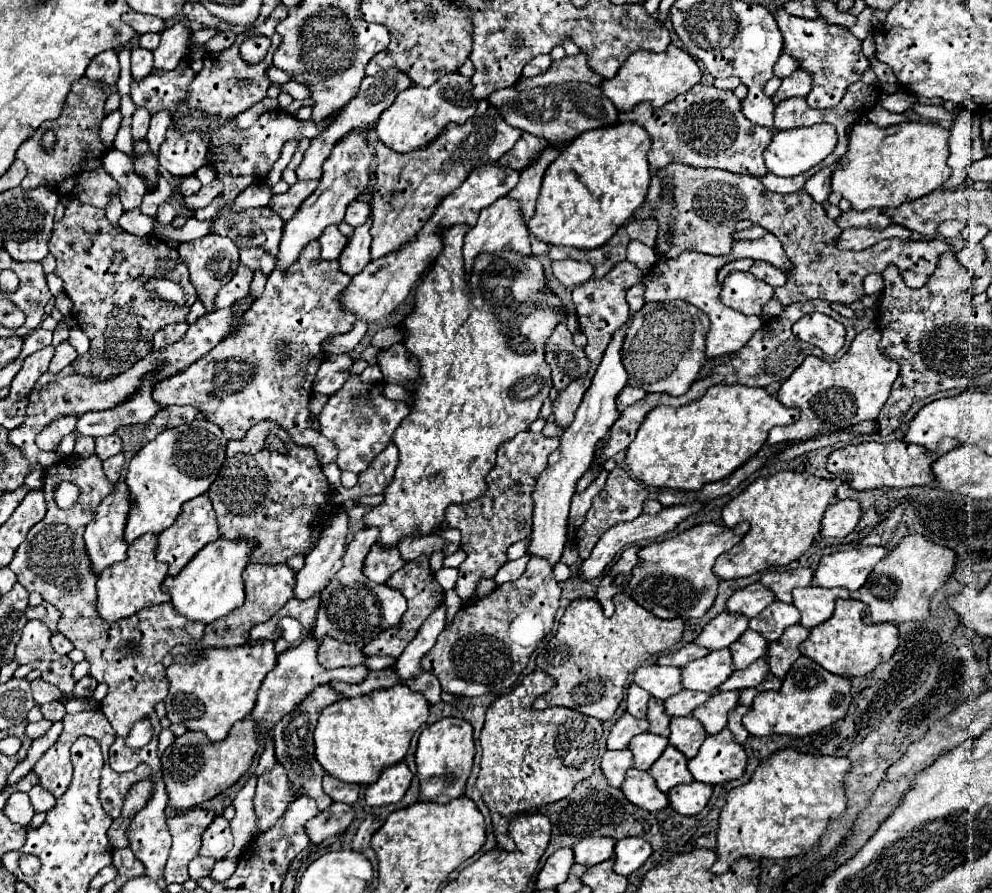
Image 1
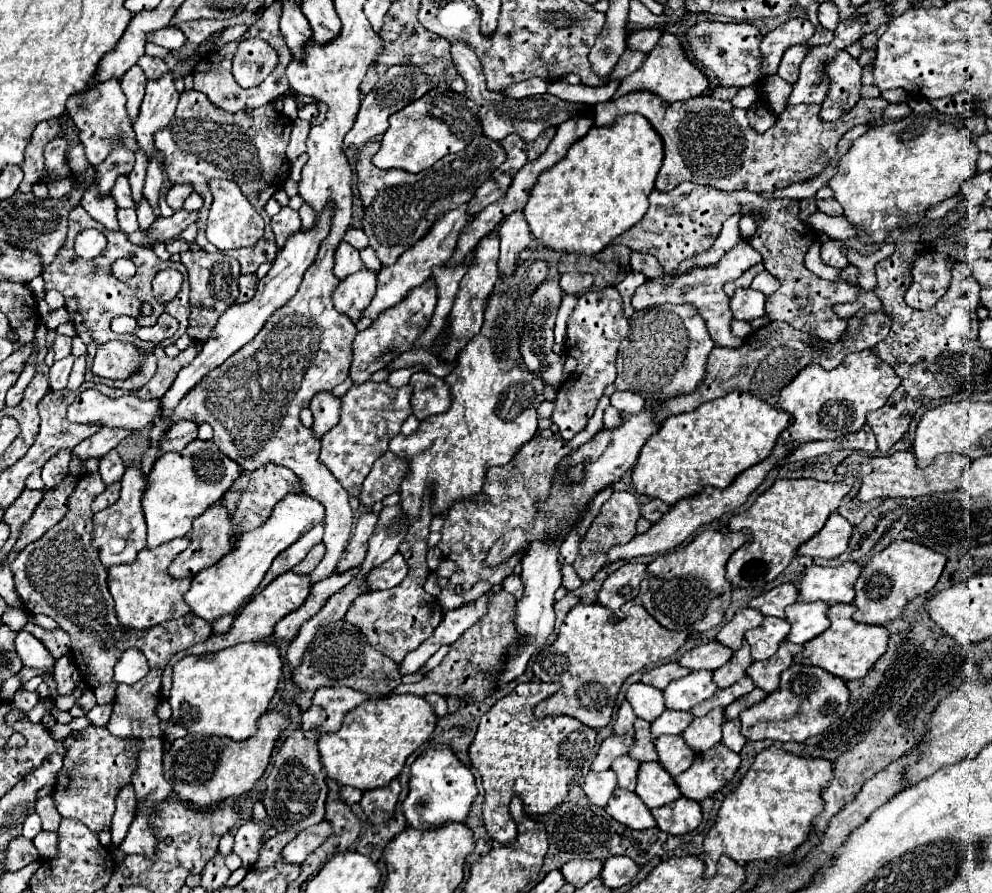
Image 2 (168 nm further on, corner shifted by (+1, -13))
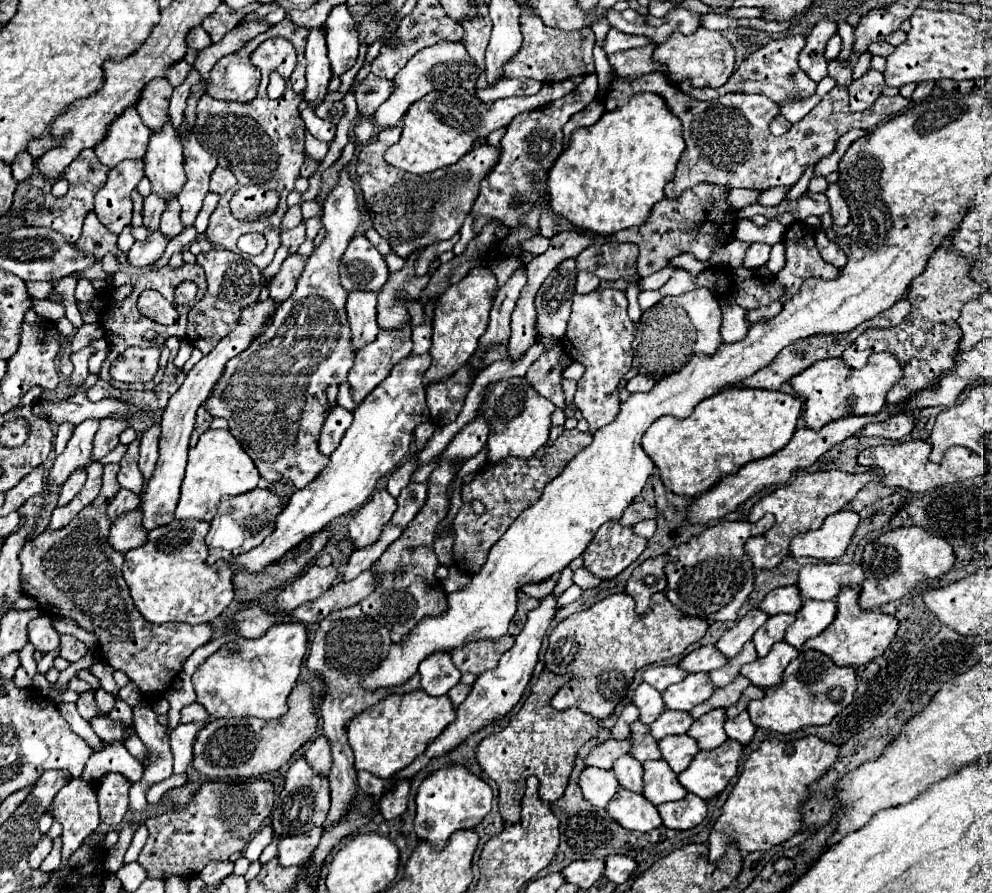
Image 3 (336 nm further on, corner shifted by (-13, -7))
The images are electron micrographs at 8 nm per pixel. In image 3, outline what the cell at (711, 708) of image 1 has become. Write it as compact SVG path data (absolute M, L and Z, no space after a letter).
M716 708L700 716L698 720L694 720L686 734L698 742L700 750L712 750L716 746L722 746L728 740L724 732L724 722L726 722L726 710Z

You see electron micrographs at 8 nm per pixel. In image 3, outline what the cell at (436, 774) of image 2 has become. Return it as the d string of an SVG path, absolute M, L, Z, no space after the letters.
M444 764L434 770L418 788L416 794L416 818L414 830L422 840L434 844L434 848L442 848L452 832L462 828L474 828L482 822L482 818L492 808L492 788L478 776L474 776L462 764Z

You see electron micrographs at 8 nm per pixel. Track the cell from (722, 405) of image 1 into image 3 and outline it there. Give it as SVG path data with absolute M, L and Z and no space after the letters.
M730 386L696 404L692 414L684 420L672 416L658 418L646 430L642 446L660 470L664 486L680 496L694 498L720 478L736 474L744 464L782 450L784 444L790 442L800 416L802 402L796 396Z

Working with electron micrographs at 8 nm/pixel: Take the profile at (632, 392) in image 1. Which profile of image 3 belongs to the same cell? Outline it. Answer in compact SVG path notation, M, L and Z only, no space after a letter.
M636 374L632 380L628 380L628 384L626 384L626 390L630 392L630 394L634 394L634 392L650 392L654 388L654 380L652 378L648 378L648 376L640 376L640 374Z

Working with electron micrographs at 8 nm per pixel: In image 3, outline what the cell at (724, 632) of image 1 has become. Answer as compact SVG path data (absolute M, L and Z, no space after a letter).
M708 644L708 646L700 646L700 648L692 650L680 662L680 666L688 672L712 672L726 662L728 662L728 656L720 654L720 650L716 650L714 644Z

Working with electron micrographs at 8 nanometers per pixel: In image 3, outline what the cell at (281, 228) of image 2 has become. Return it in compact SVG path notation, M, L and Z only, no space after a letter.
M302 220L296 228L290 228L290 230L282 230L282 244L290 250L290 254L294 254L298 250L298 246L304 242L306 238L306 222Z

